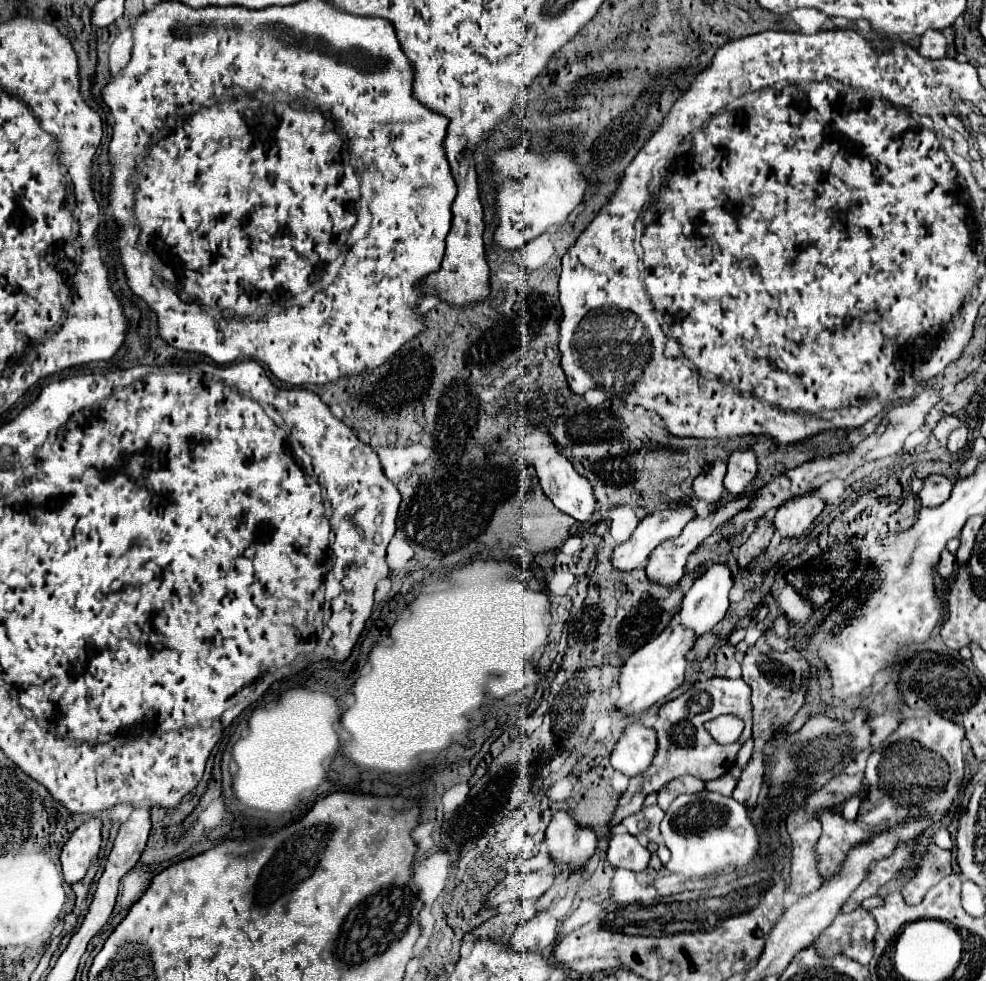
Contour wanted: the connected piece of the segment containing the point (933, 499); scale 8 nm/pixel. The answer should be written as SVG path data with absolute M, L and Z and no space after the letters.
M928 475L924 477L924 487L918 493L922 507L936 507L950 497L952 483L944 475Z

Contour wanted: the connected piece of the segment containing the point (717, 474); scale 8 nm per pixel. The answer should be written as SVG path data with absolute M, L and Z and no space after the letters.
M720 459L712 461L710 467L694 479L694 485L692 485L694 495L702 497L708 503L716 503L724 491L724 485L722 485L724 475L726 475L726 461L720 461Z

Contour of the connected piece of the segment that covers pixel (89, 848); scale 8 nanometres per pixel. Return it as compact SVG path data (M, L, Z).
M92 817L84 821L62 847L62 871L66 883L76 883L86 875L90 861L98 855L102 843L102 819Z

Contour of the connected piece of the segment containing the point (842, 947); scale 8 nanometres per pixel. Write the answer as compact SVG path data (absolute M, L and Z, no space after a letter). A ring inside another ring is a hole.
M856 909L852 913L838 913L830 927L814 941L820 955L842 953L862 965L868 965L874 949L876 921L868 911Z

